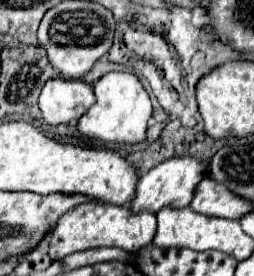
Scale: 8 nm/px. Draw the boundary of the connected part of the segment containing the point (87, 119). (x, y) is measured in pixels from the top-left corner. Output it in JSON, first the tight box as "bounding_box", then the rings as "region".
{"bounding_box":[77,73,151,143],"region":[[[107,73],[95,85],[95,105],[79,119],[77,129],[93,139],[111,143],[141,143],[145,141],[147,121],[151,117],[151,99],[141,81],[133,73]]]}

